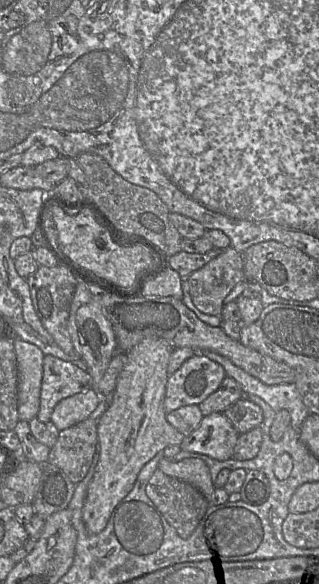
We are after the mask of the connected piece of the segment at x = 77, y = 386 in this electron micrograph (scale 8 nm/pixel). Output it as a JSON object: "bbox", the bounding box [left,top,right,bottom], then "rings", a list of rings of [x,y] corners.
{"bbox":[37,355,92,423],"rings":[[[45,355],[37,418],[44,423],[51,421],[53,409],[59,401],[90,388],[92,379],[87,371],[80,369],[73,362]]]}

